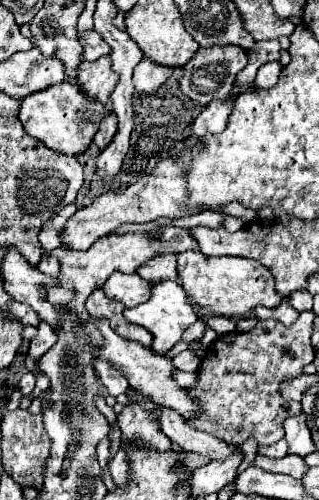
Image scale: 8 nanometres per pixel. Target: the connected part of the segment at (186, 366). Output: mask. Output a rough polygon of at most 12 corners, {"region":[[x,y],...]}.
{"region":[[185,350],[173,358],[176,369],[197,372],[201,360]]}

